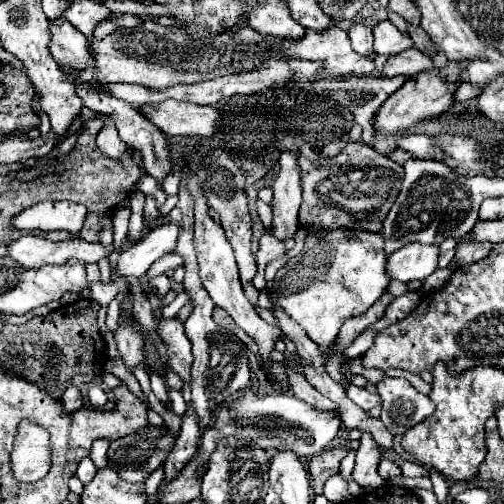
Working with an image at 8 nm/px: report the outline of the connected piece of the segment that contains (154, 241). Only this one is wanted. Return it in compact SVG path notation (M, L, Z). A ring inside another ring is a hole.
M163 223L159 227L149 229L131 249L121 253L117 261L119 275L121 277L133 275L141 279L157 259L175 251L177 235L179 235L177 223Z

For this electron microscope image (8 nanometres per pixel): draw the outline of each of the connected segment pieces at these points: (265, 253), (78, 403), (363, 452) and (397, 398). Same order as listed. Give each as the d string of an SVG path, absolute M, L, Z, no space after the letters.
M265 233L265 235L261 237L261 241L259 241L259 251L255 253L255 259L257 259L257 279L255 279L255 287L257 287L257 289L263 289L263 287L265 287L265 279L263 279L265 267L267 267L271 261L281 259L281 257L285 257L285 255L287 255L287 249L285 249L285 245L283 245L277 237L273 237L271 233Z
M69 387L63 393L61 403L63 403L63 413L73 413L73 411L79 411L83 407L83 397L81 397L77 387Z
M363 433L359 439L359 449L355 455L355 469L353 469L353 481L357 485L361 485L363 489L371 487L371 489L379 489L385 481L379 477L377 473L377 465L383 459L381 449L377 447L377 443L373 441L373 437L369 433Z
M383 379L377 383L381 397L381 421L391 435L403 435L411 427L427 419L435 405L433 401L419 393L407 379Z

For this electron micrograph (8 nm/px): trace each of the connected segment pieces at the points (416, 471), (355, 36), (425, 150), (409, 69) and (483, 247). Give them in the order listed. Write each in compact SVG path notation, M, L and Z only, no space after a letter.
M398 461L396 464L400 467L402 471L402 475L406 477L420 477L420 476L427 476L429 477L428 470L423 467L422 465L418 465L416 463L410 463L408 461Z
M353 23L349 29L349 39L351 39L351 45L357 53L361 53L361 55L373 53L373 33L369 27Z
M408 134L397 138L397 144L403 151L416 155L423 159L435 159L443 157L441 147L433 143L433 137L427 135Z
M405 49L405 51L387 59L387 63L383 67L383 75L385 77L395 77L395 75L415 77L417 73L429 71L433 67L435 65L433 65L431 57L427 57L425 53L421 53L417 49Z
M481 243L481 245L461 245L457 247L457 261L459 265L469 265L475 261L481 261L485 255L489 255L491 245L489 243Z

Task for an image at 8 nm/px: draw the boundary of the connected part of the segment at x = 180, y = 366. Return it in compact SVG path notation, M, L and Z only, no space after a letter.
M161 319L159 327L157 327L159 335L163 337L165 345L167 345L167 353L169 353L169 363L173 367L173 371L183 379L183 397L189 403L189 371L193 365L193 355L191 355L191 343L189 337L185 335L183 325L177 319Z

